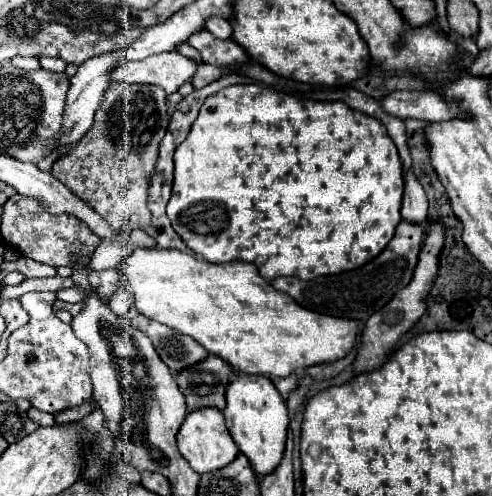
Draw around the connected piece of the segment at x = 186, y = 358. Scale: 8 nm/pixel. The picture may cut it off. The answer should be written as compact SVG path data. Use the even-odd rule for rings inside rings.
M131 306L131 310L123 316L123 320L127 324L143 330L151 338L157 354L169 366L171 372L187 368L207 356L207 350L203 346L199 346L193 338L183 336L183 334L171 330L169 326L163 326L159 322L145 318L143 314L139 314L139 310L135 306Z

